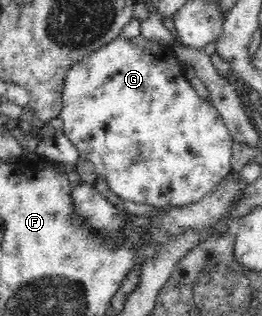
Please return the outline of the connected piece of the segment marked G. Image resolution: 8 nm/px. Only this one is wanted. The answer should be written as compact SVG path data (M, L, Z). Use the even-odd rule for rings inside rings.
M136 36L132 39L118 37L101 47L98 51L92 52L86 58L81 59L72 66L72 70L67 74L62 93L63 107L60 112L60 119L64 127L62 133L74 147L77 147L79 157L91 161L95 165L97 175L106 181L110 191L124 201L148 205L153 208L182 207L199 201L208 195L212 186L231 173L231 147L234 143L232 133L226 127L223 117L219 114L211 102L206 102L198 96L192 88L190 81L185 75L185 70L176 61L171 46L154 42L144 36Z

